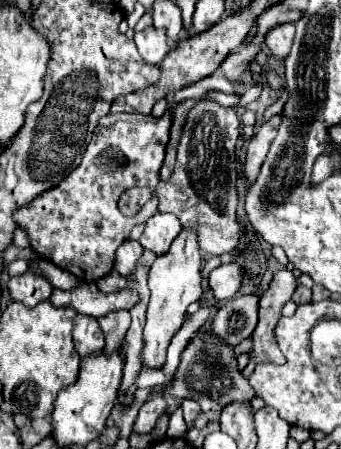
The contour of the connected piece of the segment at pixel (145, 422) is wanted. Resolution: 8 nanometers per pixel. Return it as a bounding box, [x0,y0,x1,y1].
[134,329,254,433]

